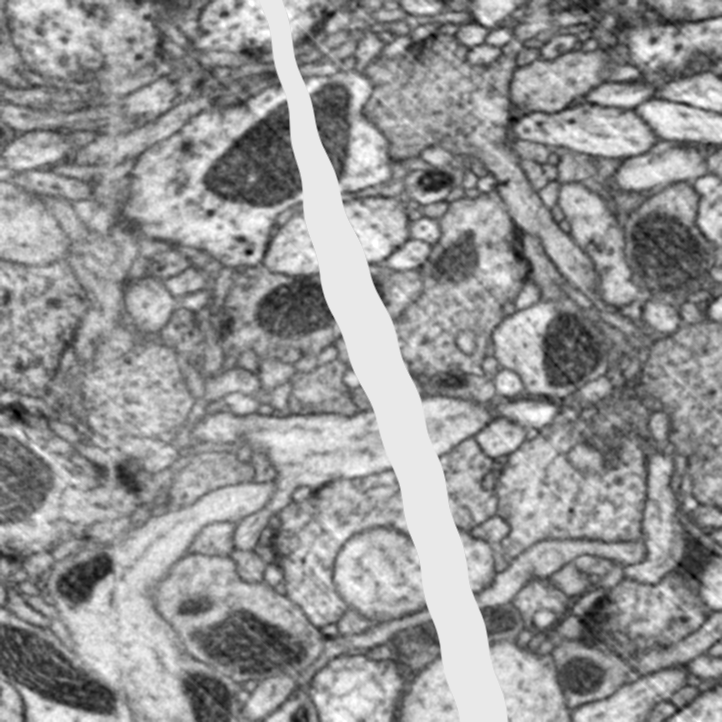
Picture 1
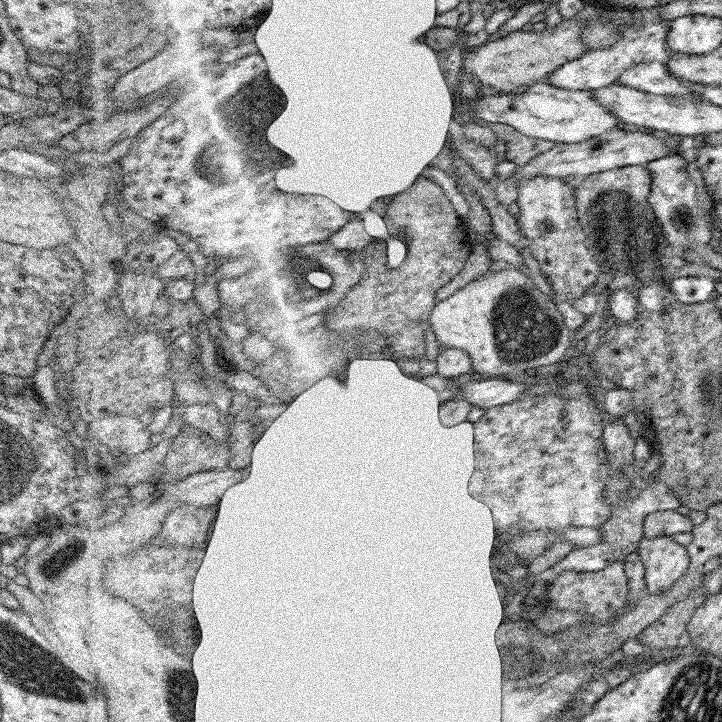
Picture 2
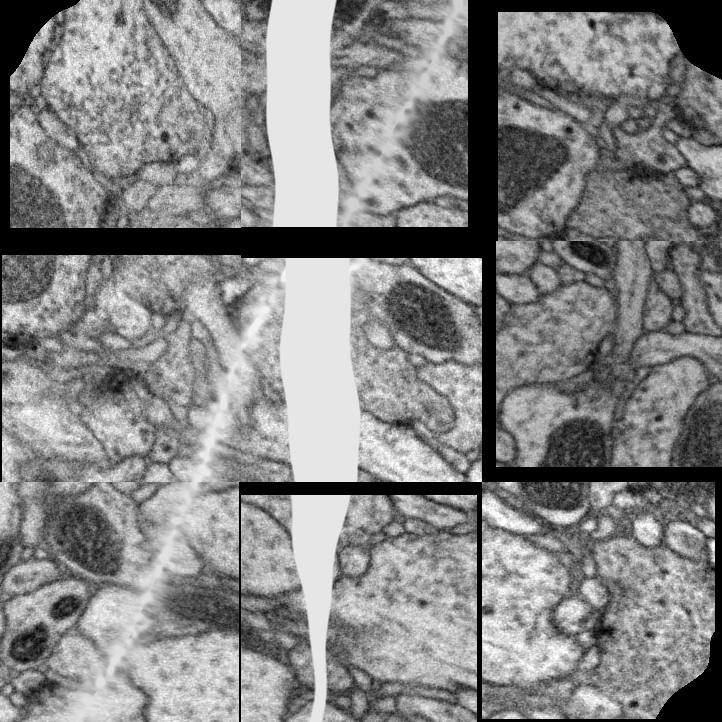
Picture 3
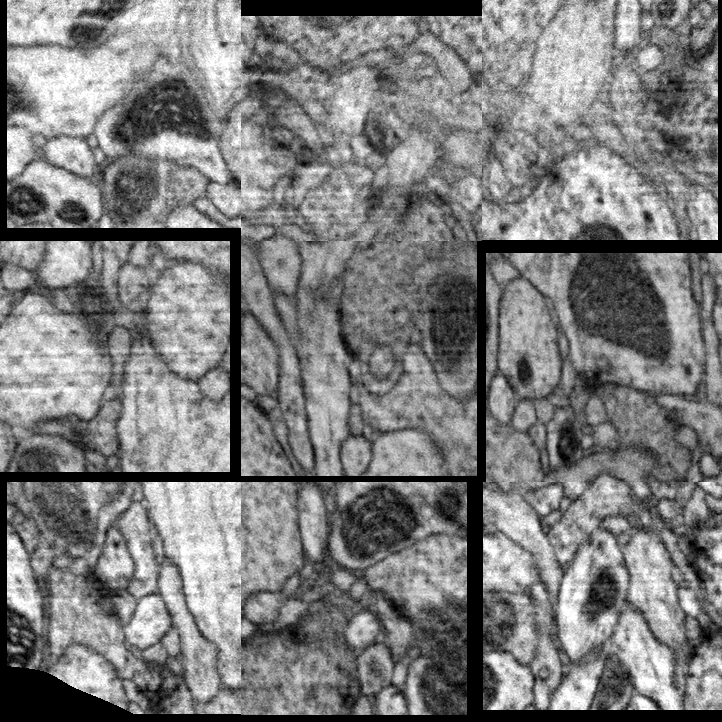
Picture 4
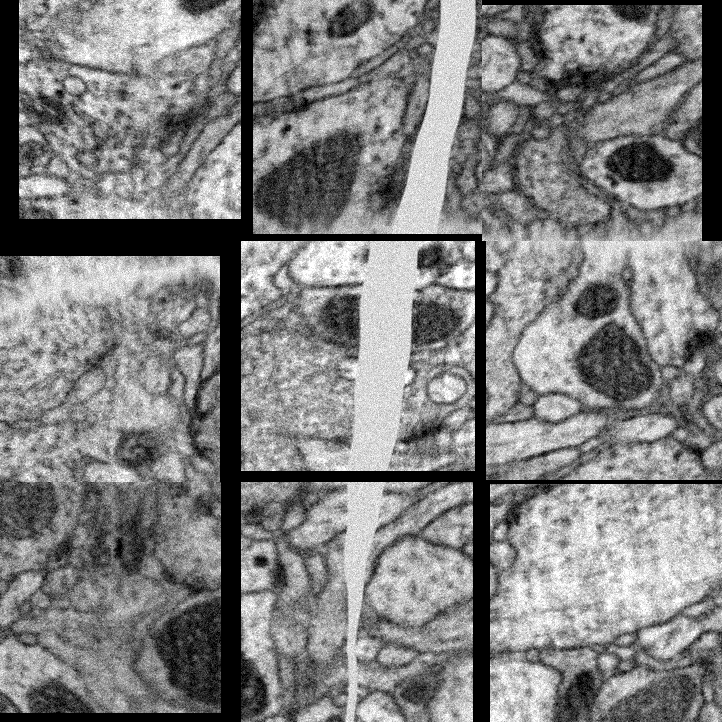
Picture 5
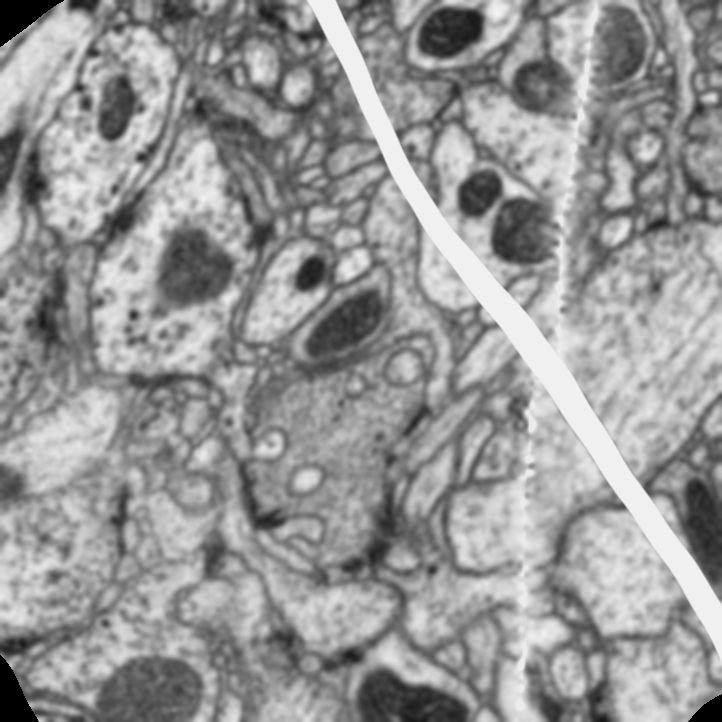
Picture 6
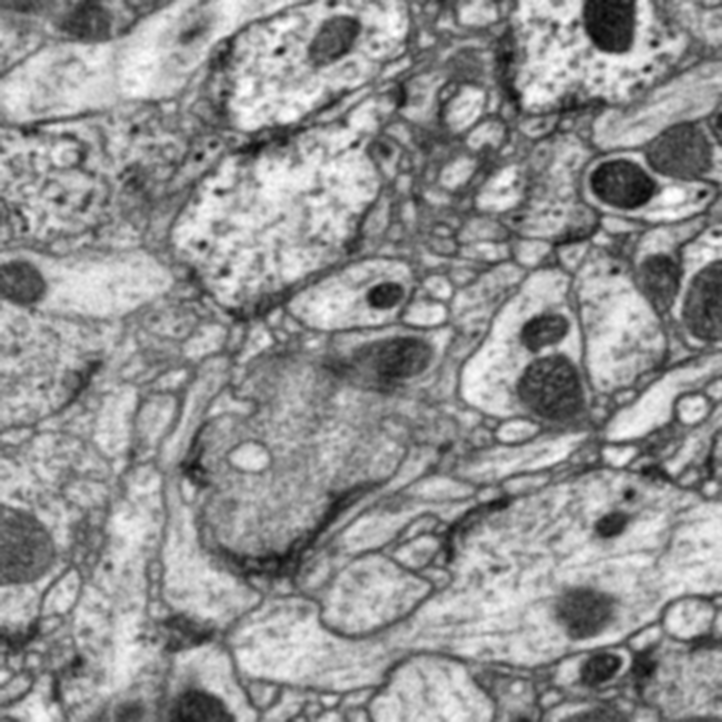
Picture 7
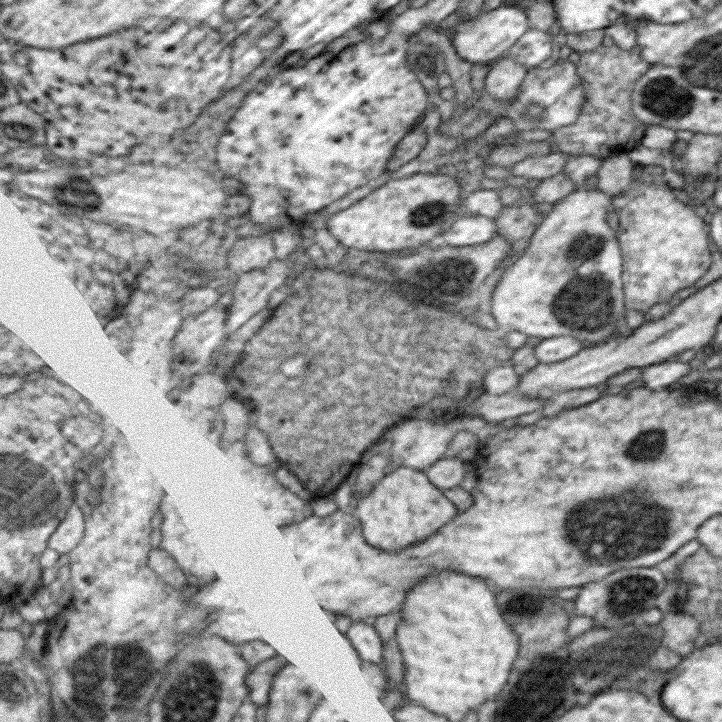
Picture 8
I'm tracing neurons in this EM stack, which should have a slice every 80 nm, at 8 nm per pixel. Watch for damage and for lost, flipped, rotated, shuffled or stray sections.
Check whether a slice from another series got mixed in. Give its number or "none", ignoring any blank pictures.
none

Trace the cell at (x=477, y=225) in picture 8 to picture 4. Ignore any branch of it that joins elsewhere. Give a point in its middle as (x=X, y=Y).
(x=500, y=402)

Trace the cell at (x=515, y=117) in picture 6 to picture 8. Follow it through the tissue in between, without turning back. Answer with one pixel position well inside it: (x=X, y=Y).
(x=667, y=248)

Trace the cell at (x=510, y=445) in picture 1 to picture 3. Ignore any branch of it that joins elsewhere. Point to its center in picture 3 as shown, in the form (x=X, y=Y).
(x=422, y=509)

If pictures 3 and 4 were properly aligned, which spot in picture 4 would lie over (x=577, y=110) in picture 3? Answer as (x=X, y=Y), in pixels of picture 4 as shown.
(x=712, y=346)

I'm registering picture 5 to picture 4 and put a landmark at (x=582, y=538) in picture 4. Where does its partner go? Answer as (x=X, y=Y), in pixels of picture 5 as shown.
(x=578, y=190)

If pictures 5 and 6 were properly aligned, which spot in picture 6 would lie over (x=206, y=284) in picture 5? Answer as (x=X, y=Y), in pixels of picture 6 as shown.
(x=177, y=385)

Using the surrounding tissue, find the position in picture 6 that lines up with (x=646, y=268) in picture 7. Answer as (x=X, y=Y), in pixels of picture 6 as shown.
(x=525, y=80)

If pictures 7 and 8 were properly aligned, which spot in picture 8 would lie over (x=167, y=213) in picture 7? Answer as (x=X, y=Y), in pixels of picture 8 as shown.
(x=206, y=132)

